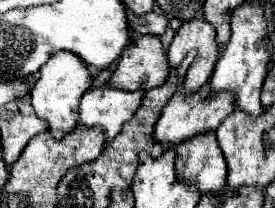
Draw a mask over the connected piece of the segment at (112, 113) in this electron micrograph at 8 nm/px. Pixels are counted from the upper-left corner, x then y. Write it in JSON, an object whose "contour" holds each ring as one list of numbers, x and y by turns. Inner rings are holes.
{"contour":[[97,87,87,91,81,97,79,105,79,127,101,127,105,135,105,143,111,143,113,137,121,131,123,123,129,121,139,107,143,91,123,91]]}

